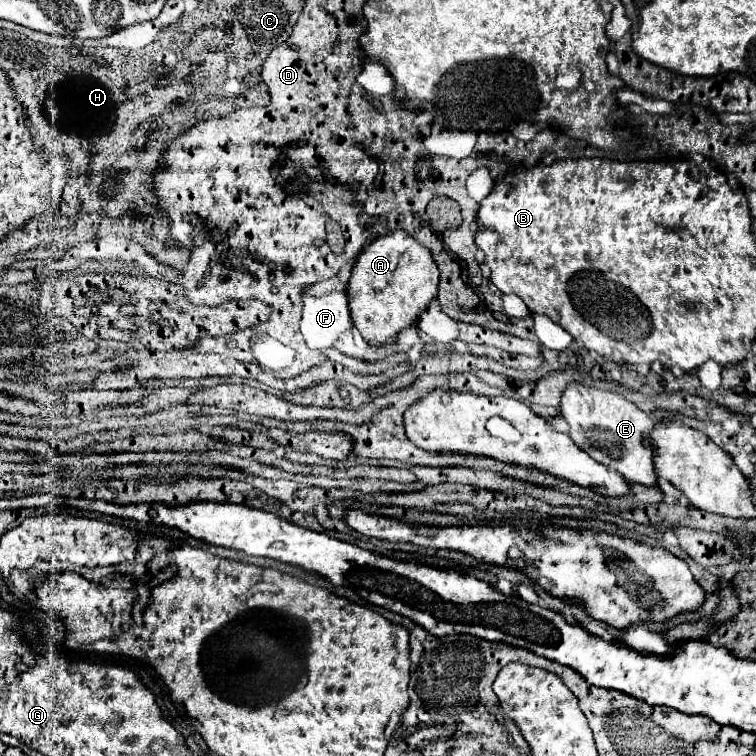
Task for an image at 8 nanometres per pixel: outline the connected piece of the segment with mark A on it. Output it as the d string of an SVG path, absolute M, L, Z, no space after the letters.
M395 230L375 238L359 254L351 270L347 296L355 328L369 344L385 344L419 318L419 314L437 296L437 284L439 268L433 260L433 254L427 252L427 248L405 230Z

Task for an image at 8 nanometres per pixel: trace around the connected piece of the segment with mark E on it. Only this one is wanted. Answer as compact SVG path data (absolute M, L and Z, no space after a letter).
M567 384L561 392L559 416L567 422L569 438L605 468L619 472L625 480L651 486L657 476L653 472L653 452L647 444L647 432L653 420L633 402L615 390L601 390L587 384Z

